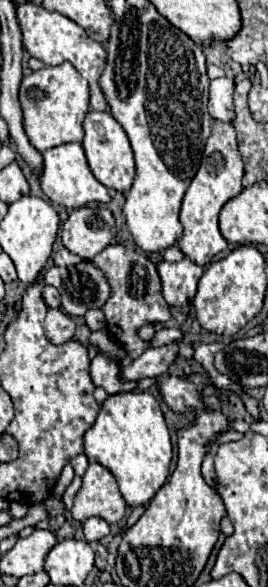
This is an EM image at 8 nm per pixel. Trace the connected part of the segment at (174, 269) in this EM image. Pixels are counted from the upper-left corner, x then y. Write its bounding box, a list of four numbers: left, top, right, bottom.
[156,258,204,306]

